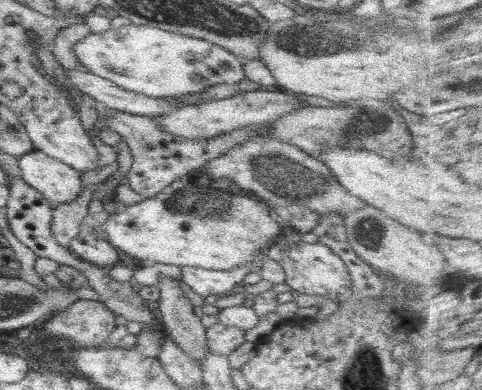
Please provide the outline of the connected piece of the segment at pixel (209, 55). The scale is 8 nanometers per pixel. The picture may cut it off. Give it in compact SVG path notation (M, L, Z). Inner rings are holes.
M130 23L92 34L73 49L85 70L98 74L121 88L153 98L182 97L202 93L215 84L237 84L244 79L244 61L225 48L161 28Z

